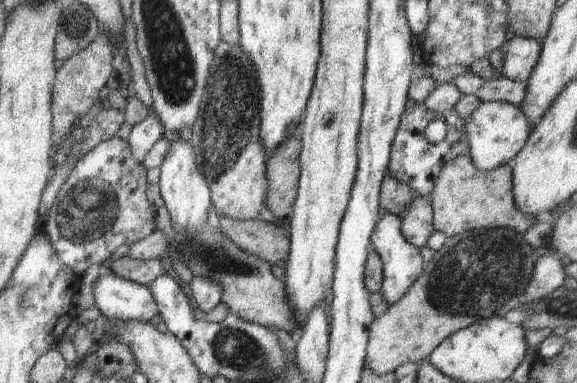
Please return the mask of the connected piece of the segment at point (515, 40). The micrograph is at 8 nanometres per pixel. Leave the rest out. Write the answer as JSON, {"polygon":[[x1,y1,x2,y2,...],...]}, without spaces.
{"polygon":[[512,36,504,49,501,74,515,82,526,83,538,61,541,42,534,38]]}

